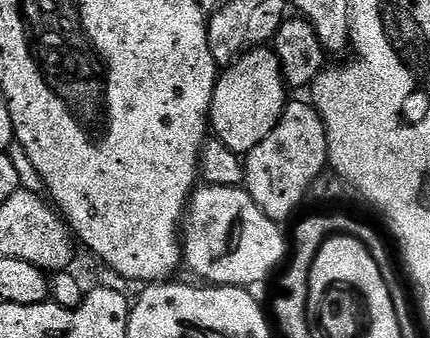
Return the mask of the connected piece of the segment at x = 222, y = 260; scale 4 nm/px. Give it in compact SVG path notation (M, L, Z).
M199 186L195 191L191 193L190 201L187 205L187 211L184 215L181 225L181 260L195 276L200 276L200 281L206 282L211 286L222 286L224 288L246 288L250 289L251 284L259 284L262 280L267 280L271 276L271 271L275 267L278 269L280 265L284 263L285 257L289 252L289 240L283 237L283 232L278 223L274 220L270 220L268 216L263 213L261 206L257 206L257 202L253 202L253 198L242 187L237 188L222 188L221 186Z

